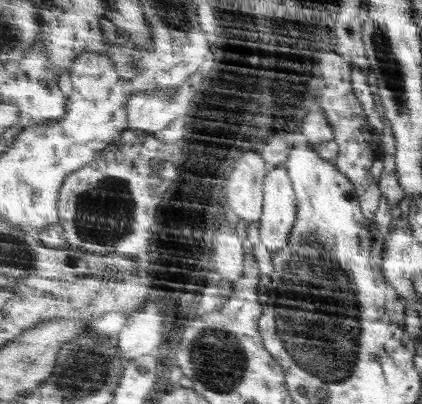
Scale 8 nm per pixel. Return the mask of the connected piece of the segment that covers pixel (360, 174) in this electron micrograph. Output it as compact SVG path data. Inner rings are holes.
M335 50L321 52L321 66L323 66L323 74L325 74L325 85L321 87L317 98L321 100L321 106L325 108L327 118L333 123L335 140L340 144L340 155L336 165L354 182L364 213L370 219L373 219L379 212L383 196L386 197L390 206L395 206L406 194L400 186L399 176L397 175L396 155L383 155L384 168L378 182L375 180L375 176L371 174L371 168L381 156L382 148L379 146L379 142L375 140L371 122L367 120L367 115L363 111L363 104L353 92L353 82L351 82L353 68L351 68L351 65L351 62L343 60L343 56L337 54Z

